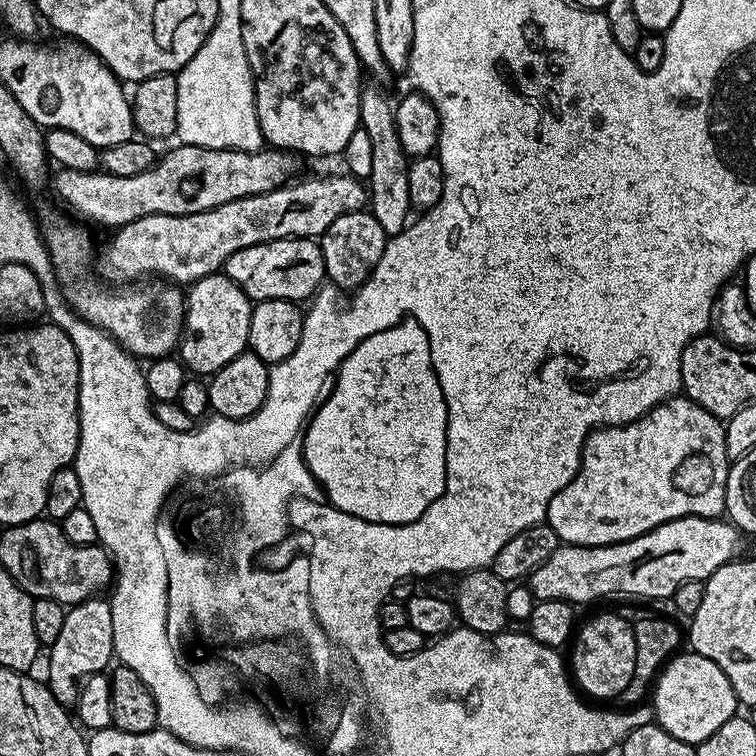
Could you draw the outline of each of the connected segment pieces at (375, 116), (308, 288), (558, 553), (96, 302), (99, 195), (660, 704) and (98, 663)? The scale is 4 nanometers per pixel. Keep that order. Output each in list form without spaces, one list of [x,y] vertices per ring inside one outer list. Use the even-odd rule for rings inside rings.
[[[365,87],[360,93],[360,126],[366,130],[366,135],[370,137],[373,153],[373,168],[366,178],[368,190],[367,207],[371,214],[378,220],[382,230],[388,238],[403,232],[410,223],[410,215],[413,211],[410,202],[410,190],[408,183],[410,174],[408,165],[410,157],[402,150],[402,142],[398,142],[398,126],[396,125],[396,109],[393,101],[388,101],[388,96],[383,92],[383,87]]]
[[[312,238],[275,240],[258,246],[246,246],[246,250],[230,254],[222,272],[253,302],[262,300],[304,302],[315,296],[326,280],[322,250],[319,243]]]
[[[683,516],[677,520],[671,520],[666,522],[662,526],[658,526],[654,530],[650,530],[646,534],[642,534],[638,538],[633,540],[623,540],[617,544],[607,544],[606,546],[578,546],[577,544],[565,544],[561,543],[558,550],[554,550],[554,554],[550,554],[550,558],[546,558],[546,562],[542,562],[542,566],[538,566],[536,570],[532,572],[532,575],[528,577],[526,584],[527,587],[532,589],[533,597],[536,600],[567,600],[569,604],[573,606],[579,606],[579,604],[588,604],[591,600],[600,600],[603,596],[616,596],[621,592],[621,597],[624,598],[643,598],[645,601],[653,602],[652,600],[664,600],[667,601],[674,594],[674,590],[678,590],[678,586],[682,586],[682,582],[687,580],[703,580],[706,581],[712,577],[714,570],[718,570],[722,566],[732,563],[741,555],[740,552],[740,539],[742,539],[742,533],[735,524],[729,522],[724,518],[713,518],[710,516]]]
[[[60,212],[45,214],[42,235],[52,259],[52,271],[56,274],[68,307],[86,322],[108,333],[132,356],[145,356],[145,361],[151,362],[159,356],[173,355],[184,331],[185,293],[163,278],[144,278],[120,287],[100,288],[99,282],[88,273],[94,268],[94,248],[92,252],[89,229],[71,215]]]
[[[181,143],[175,147],[142,170],[142,174],[133,174],[130,178],[111,176],[103,170],[79,172],[60,168],[57,176],[51,177],[52,188],[73,217],[83,218],[89,225],[101,224],[107,230],[115,230],[150,214],[198,214],[214,206],[226,206],[226,202],[234,202],[234,198],[266,194],[297,175],[297,157],[287,150],[210,150]]]
[[[684,651],[673,656],[654,681],[654,720],[674,738],[695,746],[710,738],[722,722],[737,715],[738,701],[723,670],[702,654]]]
[[[93,598],[68,608],[66,622],[58,639],[47,649],[48,652],[48,689],[59,704],[75,705],[80,697],[80,686],[94,674],[104,672],[114,660],[114,618],[112,605],[107,599]]]

